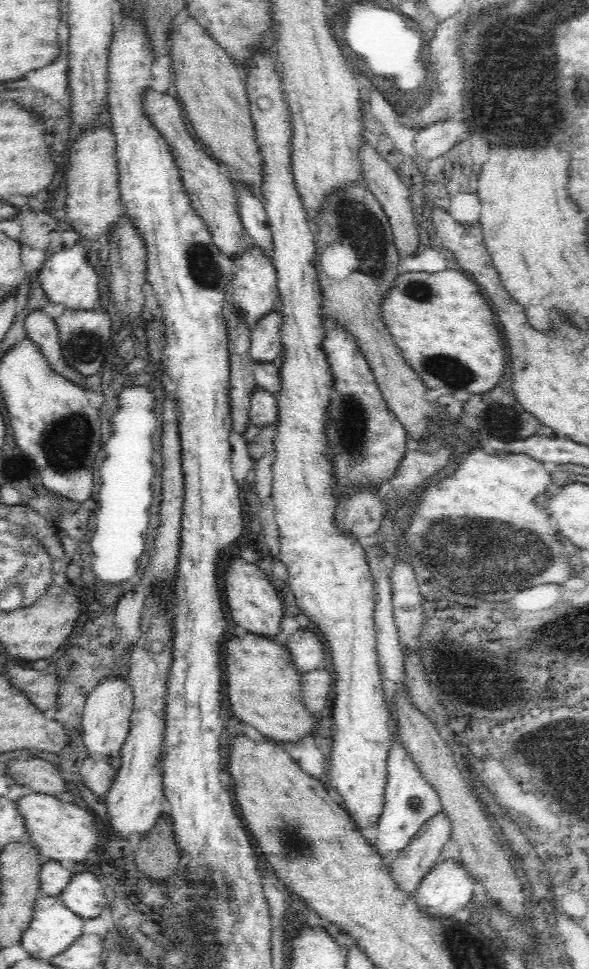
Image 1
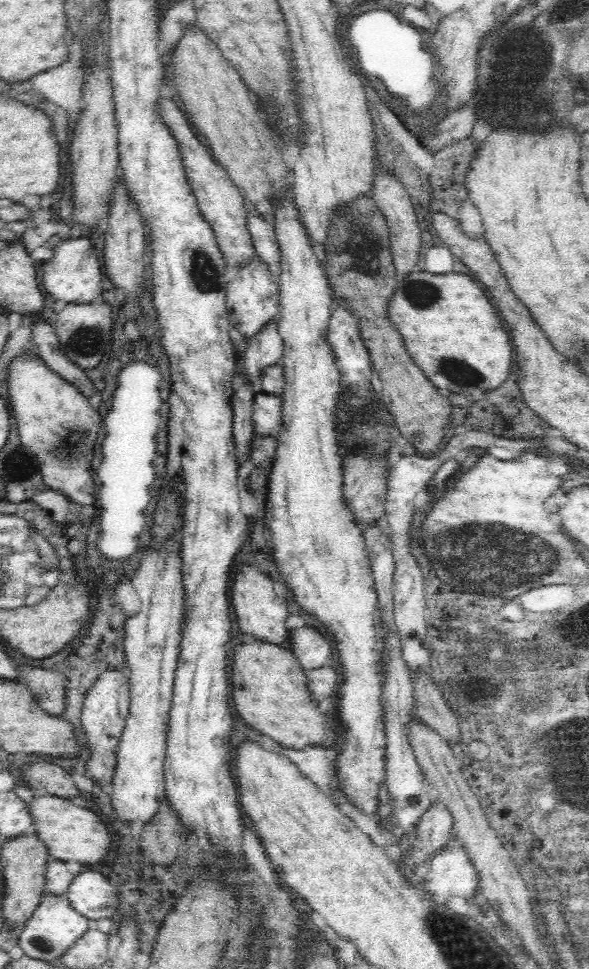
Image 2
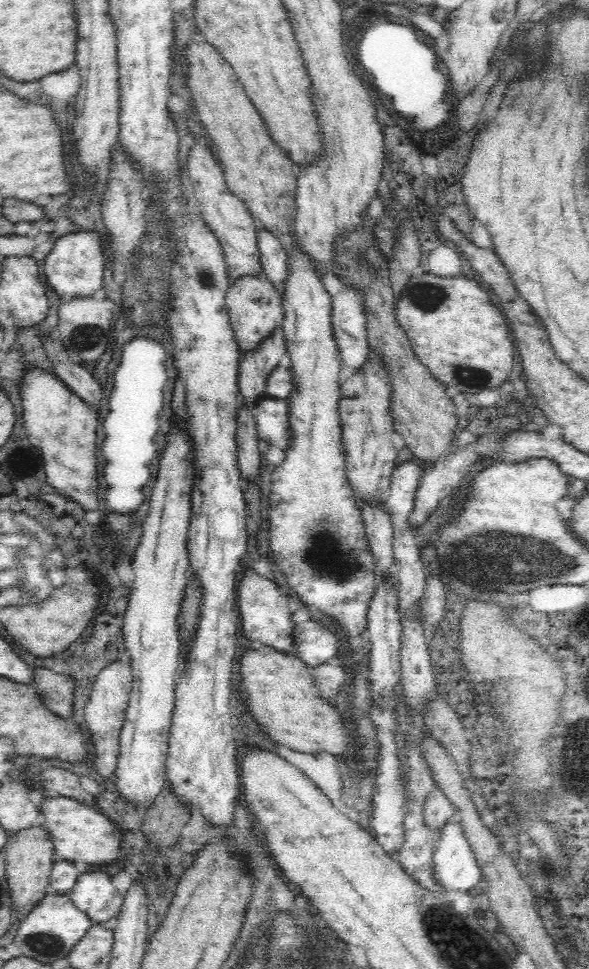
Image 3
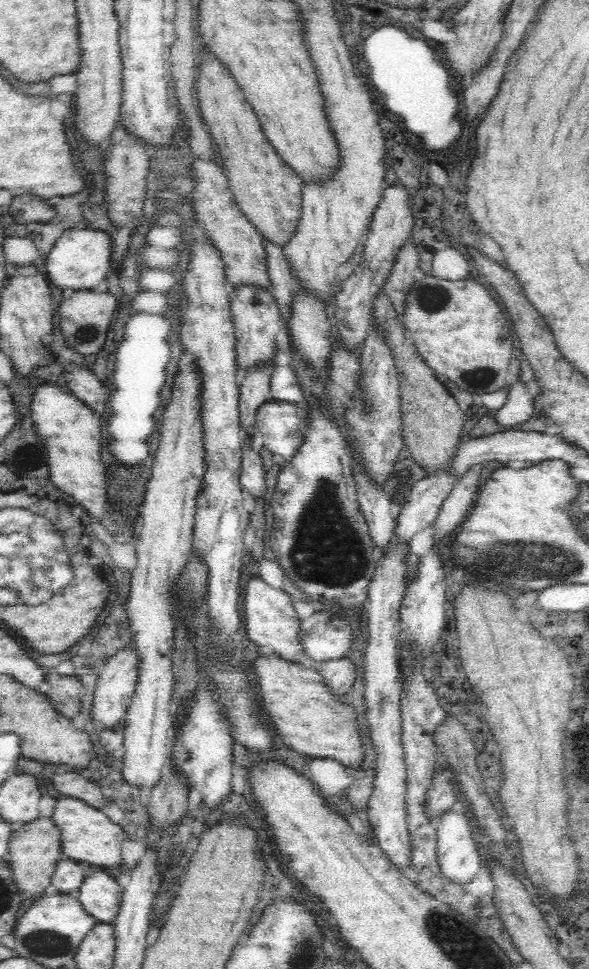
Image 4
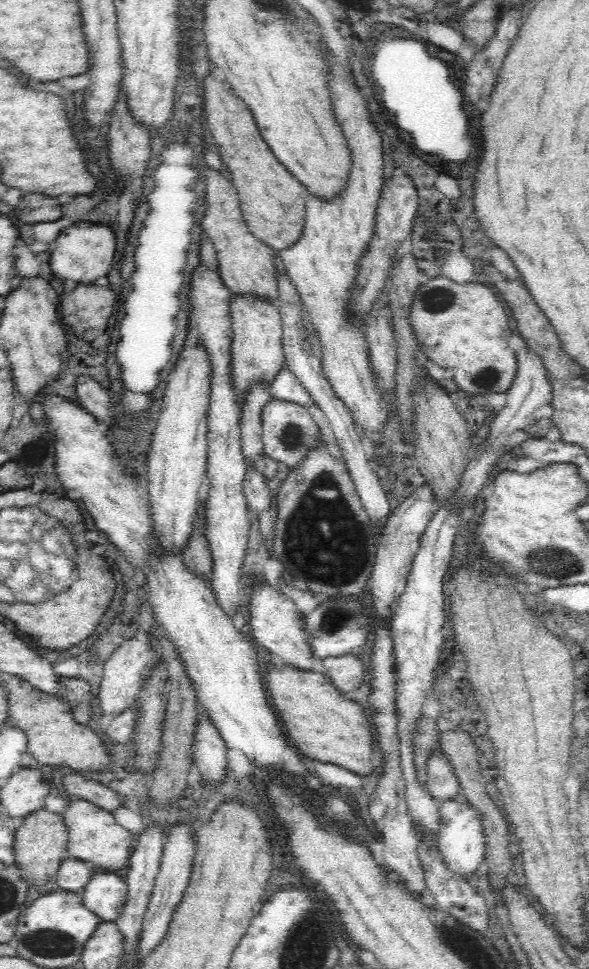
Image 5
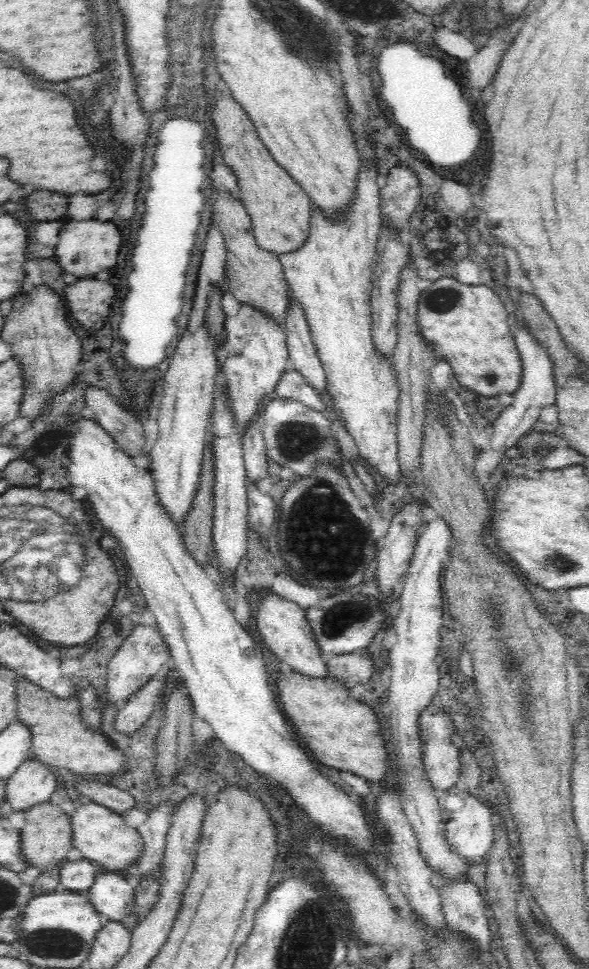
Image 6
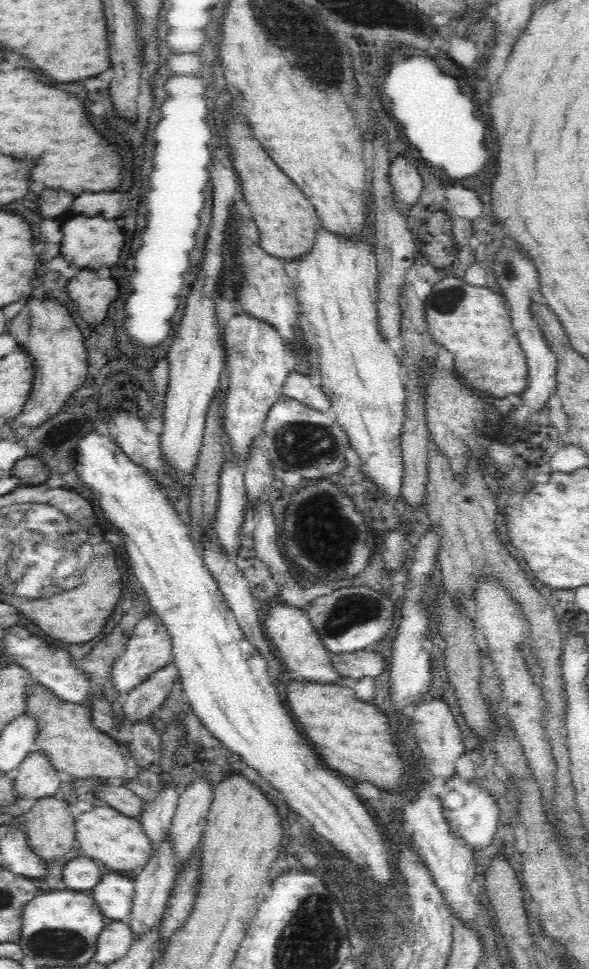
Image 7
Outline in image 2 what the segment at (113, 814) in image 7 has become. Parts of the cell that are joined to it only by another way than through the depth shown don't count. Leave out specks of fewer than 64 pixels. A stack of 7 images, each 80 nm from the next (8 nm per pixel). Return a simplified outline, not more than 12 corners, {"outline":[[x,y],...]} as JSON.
{"outline":[[52,795],[27,802],[47,862],[94,864],[112,850],[109,829]]}

